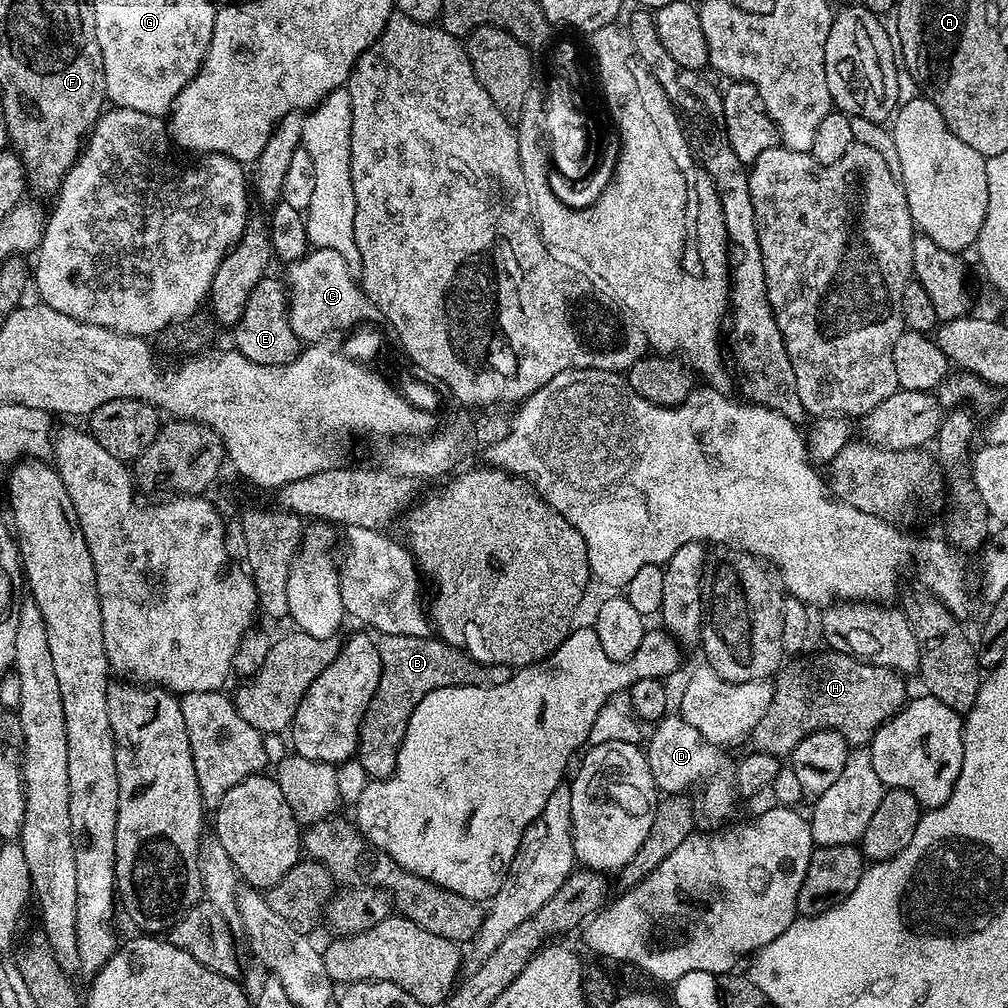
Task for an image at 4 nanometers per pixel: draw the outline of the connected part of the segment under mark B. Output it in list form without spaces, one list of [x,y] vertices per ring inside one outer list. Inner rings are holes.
[[[390,634],[381,635],[376,640],[382,674],[378,690],[374,690],[374,698],[370,698],[370,706],[360,723],[360,738],[356,747],[356,756],[372,780],[384,780],[394,774],[398,750],[402,746],[402,738],[406,738],[410,714],[414,714],[414,706],[418,706],[426,694],[439,688],[453,688],[463,684],[505,684],[512,677],[513,669],[506,665],[495,662],[479,664],[462,649],[444,640],[435,640],[434,637],[432,634],[424,637]]]

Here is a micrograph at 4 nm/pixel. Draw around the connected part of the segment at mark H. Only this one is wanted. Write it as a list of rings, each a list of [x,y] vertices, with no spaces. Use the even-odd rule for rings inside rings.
[[[827,651],[793,659],[792,665],[781,667],[772,684],[770,707],[752,731],[751,751],[788,758],[802,738],[822,730],[842,734],[849,745],[864,746],[880,725],[904,707],[910,693],[901,673],[867,663],[846,652]]]

